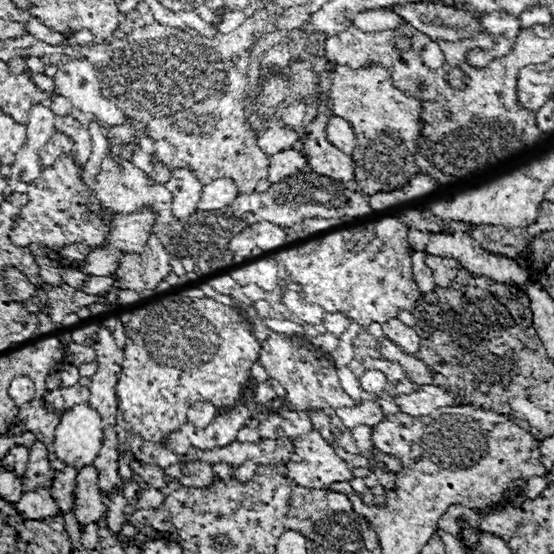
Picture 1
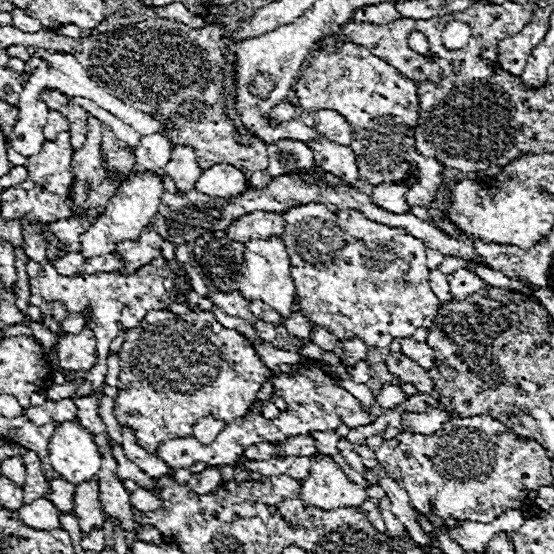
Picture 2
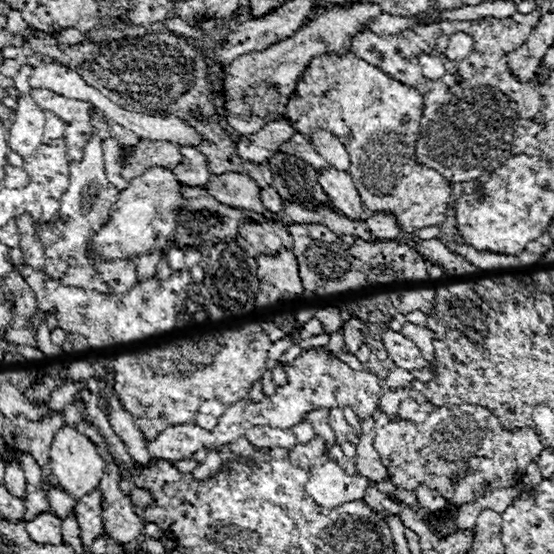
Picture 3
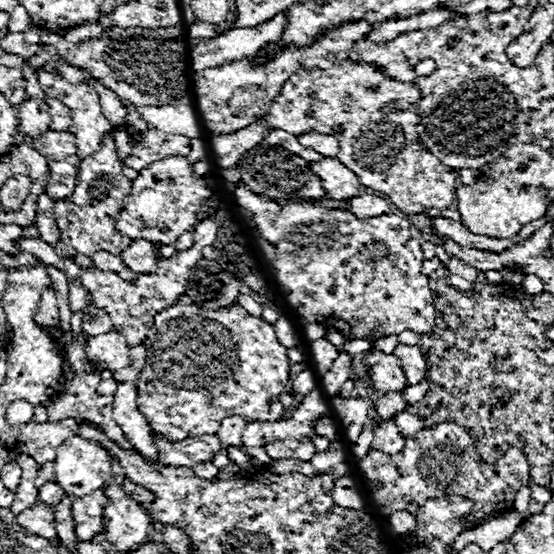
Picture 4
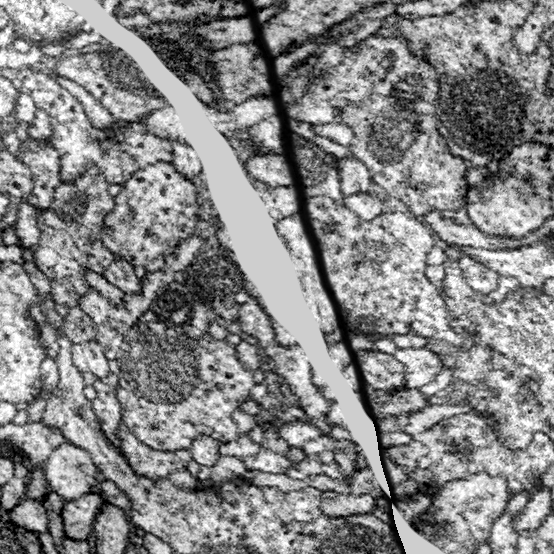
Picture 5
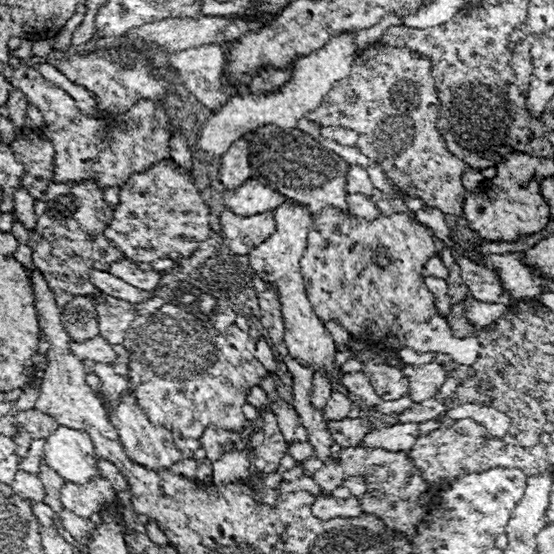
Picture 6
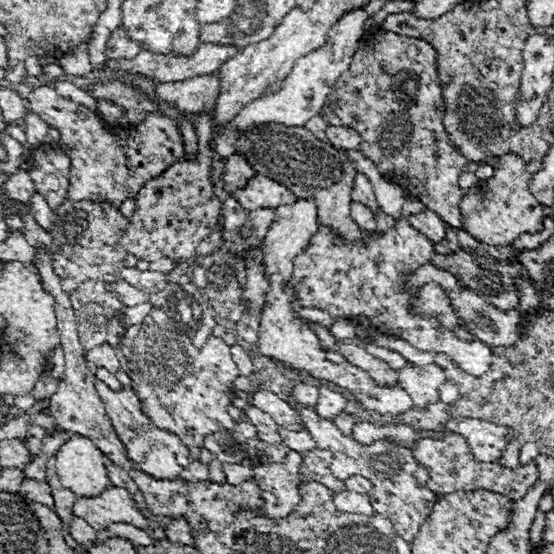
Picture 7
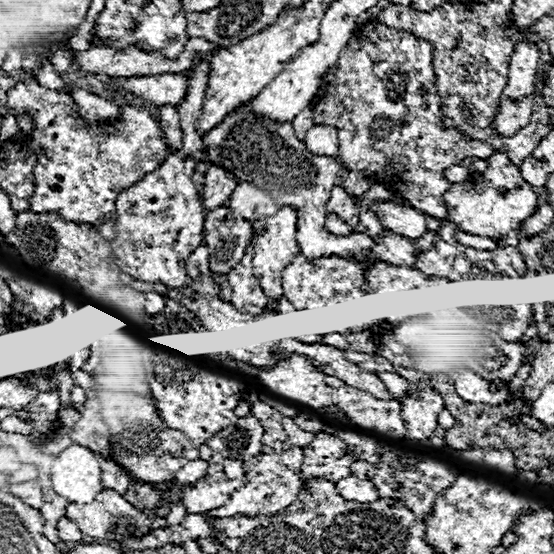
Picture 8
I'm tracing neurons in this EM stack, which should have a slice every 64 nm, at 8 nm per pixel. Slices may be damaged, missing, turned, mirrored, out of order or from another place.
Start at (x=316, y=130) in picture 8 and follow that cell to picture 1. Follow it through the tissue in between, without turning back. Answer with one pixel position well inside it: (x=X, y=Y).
(x=340, y=132)

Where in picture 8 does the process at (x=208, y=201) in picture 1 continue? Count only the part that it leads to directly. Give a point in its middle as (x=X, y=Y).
(x=244, y=202)

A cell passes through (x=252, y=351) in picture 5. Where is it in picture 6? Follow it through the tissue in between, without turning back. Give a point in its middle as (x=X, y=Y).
(x=265, y=354)

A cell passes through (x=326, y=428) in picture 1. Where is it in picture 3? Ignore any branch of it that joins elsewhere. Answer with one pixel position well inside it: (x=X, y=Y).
(x=321, y=421)

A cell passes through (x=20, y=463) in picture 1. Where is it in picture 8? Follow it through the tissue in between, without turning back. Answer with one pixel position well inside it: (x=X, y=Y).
(x=6, y=460)

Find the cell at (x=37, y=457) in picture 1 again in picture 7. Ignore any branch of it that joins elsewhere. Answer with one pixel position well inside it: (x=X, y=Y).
(x=11, y=481)

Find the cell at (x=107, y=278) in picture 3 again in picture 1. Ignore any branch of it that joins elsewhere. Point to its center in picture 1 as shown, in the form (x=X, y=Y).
(x=95, y=285)

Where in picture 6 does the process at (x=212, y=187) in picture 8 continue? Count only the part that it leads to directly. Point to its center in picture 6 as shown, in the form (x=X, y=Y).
(x=235, y=165)

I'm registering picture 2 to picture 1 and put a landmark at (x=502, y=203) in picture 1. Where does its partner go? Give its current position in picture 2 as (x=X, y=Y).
(x=516, y=225)

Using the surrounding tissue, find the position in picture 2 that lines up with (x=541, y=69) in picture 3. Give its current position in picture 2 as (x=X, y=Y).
(x=534, y=59)

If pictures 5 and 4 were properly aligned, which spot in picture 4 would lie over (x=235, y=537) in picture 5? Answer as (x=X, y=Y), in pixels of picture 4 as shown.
(x=257, y=525)

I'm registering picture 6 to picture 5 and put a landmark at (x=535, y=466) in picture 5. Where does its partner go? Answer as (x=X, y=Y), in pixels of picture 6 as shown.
(x=546, y=461)

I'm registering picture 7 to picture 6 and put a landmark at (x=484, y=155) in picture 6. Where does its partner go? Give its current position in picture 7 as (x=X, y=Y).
(x=480, y=154)

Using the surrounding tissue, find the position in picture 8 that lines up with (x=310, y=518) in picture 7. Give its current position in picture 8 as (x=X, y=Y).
(x=309, y=506)

